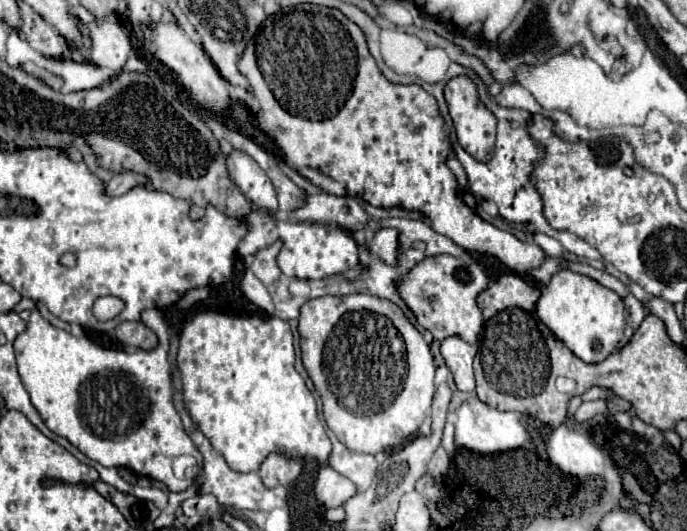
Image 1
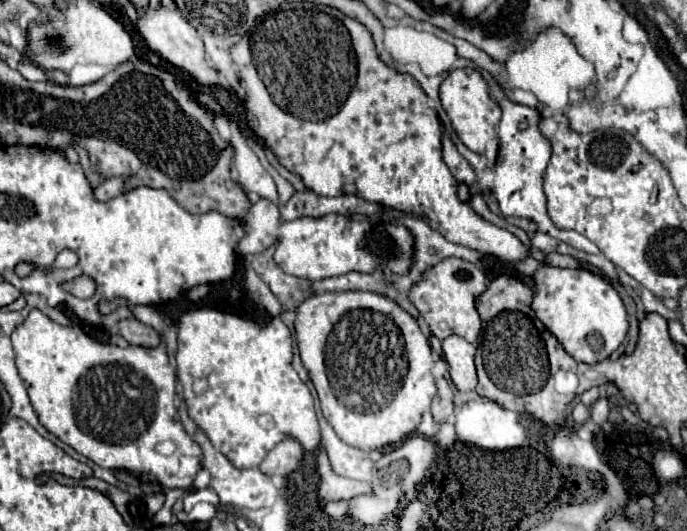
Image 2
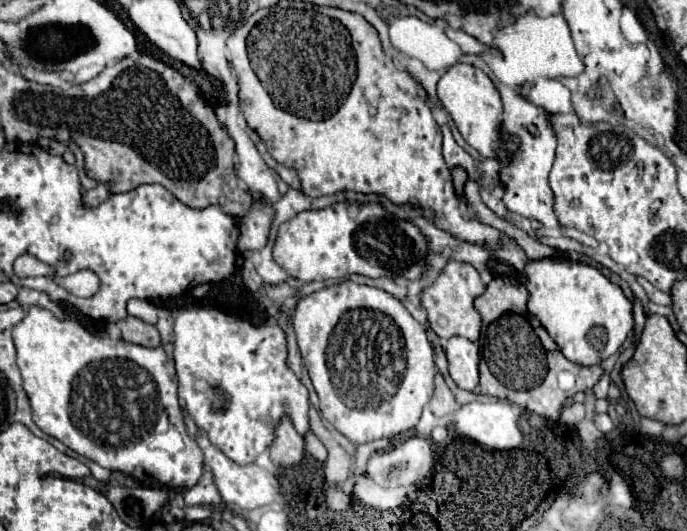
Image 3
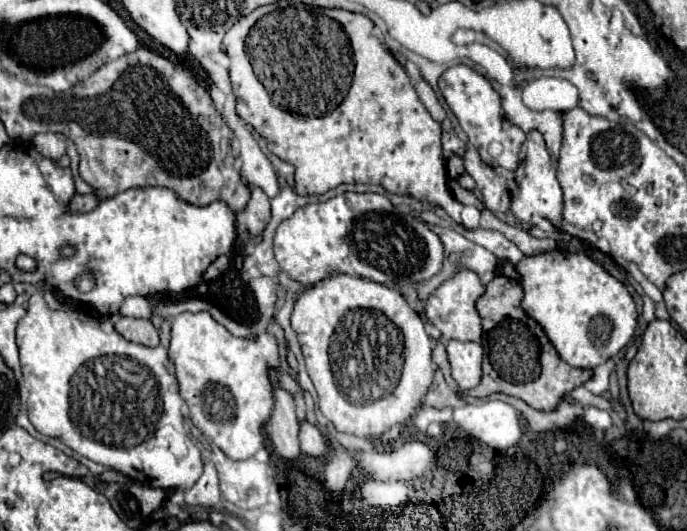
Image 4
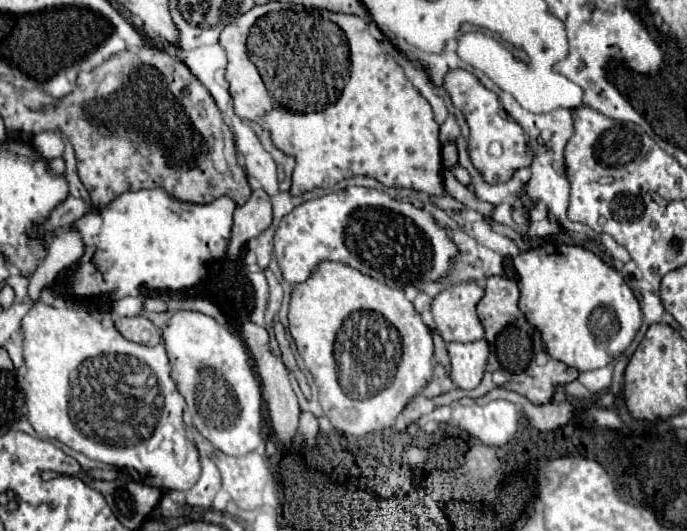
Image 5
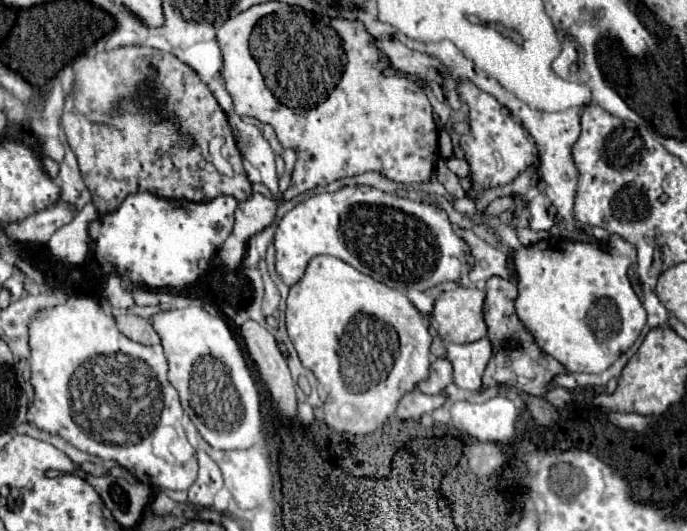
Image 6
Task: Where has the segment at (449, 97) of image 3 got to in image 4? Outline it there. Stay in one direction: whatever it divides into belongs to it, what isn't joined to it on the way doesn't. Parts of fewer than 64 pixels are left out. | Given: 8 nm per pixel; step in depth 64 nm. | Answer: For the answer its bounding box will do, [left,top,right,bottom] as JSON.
[440,64,526,172]

